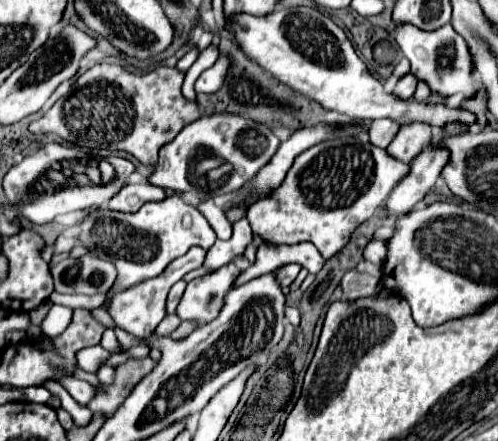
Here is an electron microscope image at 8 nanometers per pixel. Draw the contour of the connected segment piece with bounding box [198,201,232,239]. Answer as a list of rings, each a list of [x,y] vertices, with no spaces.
[[[204,201],[198,209],[208,219],[208,223],[212,225],[218,239],[230,239],[232,237],[232,225],[228,225],[220,207],[216,207],[212,201]]]

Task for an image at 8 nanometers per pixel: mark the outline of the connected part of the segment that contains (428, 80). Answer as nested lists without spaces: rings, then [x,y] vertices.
[[[450,23],[440,27],[438,31],[420,31],[414,25],[400,25],[392,29],[392,35],[412,65],[410,73],[418,81],[424,81],[432,93],[440,93],[442,97],[452,97],[458,93],[464,99],[476,97],[480,85],[474,75],[474,65],[468,53],[468,45],[460,35],[456,35]]]

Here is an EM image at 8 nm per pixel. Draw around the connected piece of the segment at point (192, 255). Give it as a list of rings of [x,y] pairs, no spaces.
[[[192,247],[186,255],[178,257],[176,261],[172,261],[158,277],[154,279],[148,279],[148,281],[140,281],[140,285],[132,285],[128,287],[126,291],[118,291],[114,293],[108,303],[104,305],[104,309],[108,311],[108,315],[112,317],[114,325],[120,327],[122,331],[134,335],[136,339],[148,339],[154,329],[158,327],[158,323],[166,317],[166,297],[168,297],[168,291],[170,287],[182,279],[188,271],[200,267],[204,263],[204,257],[206,257],[206,251],[200,249],[200,247]]]

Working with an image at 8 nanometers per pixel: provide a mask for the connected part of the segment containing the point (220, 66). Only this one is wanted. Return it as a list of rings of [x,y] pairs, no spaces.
[[[220,53],[218,61],[210,69],[202,71],[202,75],[196,79],[196,85],[194,85],[196,93],[206,93],[206,95],[218,93],[224,85],[224,77],[228,77],[230,67],[232,67],[232,59],[224,53]]]

